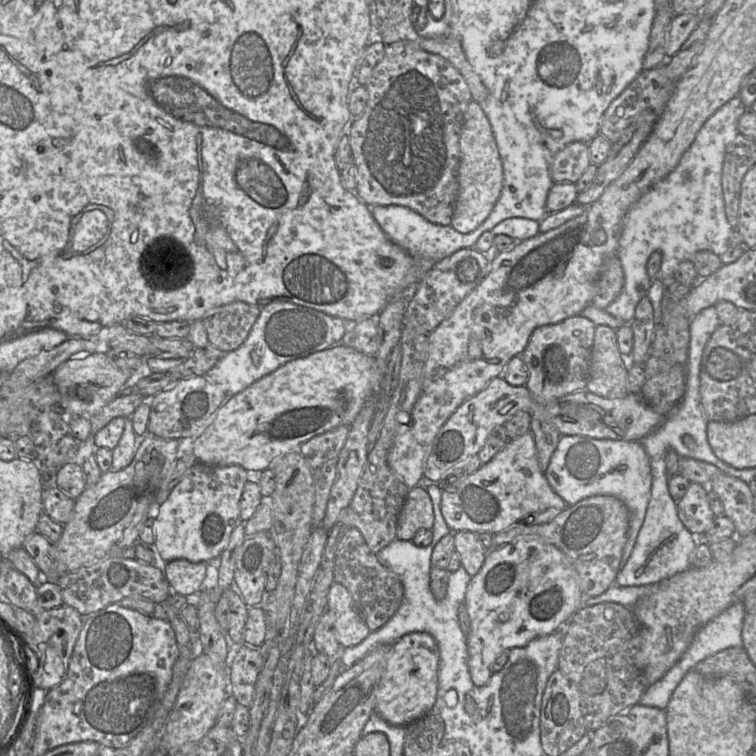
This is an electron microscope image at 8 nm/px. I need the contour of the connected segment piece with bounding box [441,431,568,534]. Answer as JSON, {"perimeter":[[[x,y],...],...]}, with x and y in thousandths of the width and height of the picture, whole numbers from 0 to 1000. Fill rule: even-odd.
{"perimeter":[[[705,574],[693,575],[675,583],[643,614],[618,630],[599,649],[585,649],[583,677],[598,704],[619,701],[657,706],[683,693],[705,693],[710,683],[726,672],[745,675],[751,668],[728,643],[713,612]]]}

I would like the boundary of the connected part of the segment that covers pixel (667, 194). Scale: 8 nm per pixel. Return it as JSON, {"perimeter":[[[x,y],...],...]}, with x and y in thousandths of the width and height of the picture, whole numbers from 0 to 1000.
{"perimeter":[[[979,128],[964,132],[951,143],[923,173],[896,220],[866,242],[829,280],[820,307],[816,339],[825,360],[825,378],[817,393],[802,407],[776,405],[769,418],[786,429],[803,430],[813,437],[839,421],[845,398],[856,390],[862,368],[856,361],[856,347],[865,332],[876,335],[874,351],[866,368],[881,380],[892,370],[890,362],[902,344],[911,344],[922,332],[956,336],[970,300],[964,296],[954,247],[955,221],[960,193],[975,180],[975,160],[987,142]]]}

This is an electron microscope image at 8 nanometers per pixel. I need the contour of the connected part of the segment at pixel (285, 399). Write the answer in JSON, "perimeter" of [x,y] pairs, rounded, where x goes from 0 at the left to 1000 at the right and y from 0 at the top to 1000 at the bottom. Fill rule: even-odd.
{"perimeter":[[[451,454],[406,472],[382,478],[321,517],[302,524],[270,569],[257,579],[257,602],[262,611],[275,615],[316,615],[325,623],[348,623],[360,618],[373,602],[394,595],[399,586],[413,578],[450,562],[463,565],[484,530],[504,519],[507,501],[508,495],[496,472]]]}

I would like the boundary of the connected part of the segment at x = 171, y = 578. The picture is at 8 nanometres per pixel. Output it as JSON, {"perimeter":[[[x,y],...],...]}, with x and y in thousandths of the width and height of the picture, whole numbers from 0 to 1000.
{"perimeter":[[[233,739],[214,750],[217,762],[230,784],[243,788],[262,786],[272,765],[274,743]]]}

